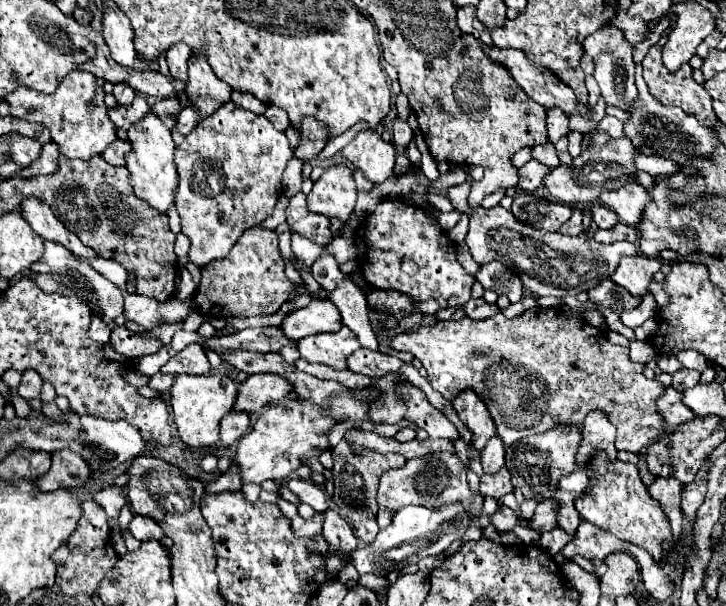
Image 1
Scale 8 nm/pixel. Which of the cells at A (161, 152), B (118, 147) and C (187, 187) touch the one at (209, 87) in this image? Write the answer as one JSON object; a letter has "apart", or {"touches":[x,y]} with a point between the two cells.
{"A":"apart","B":"apart","C":{"touches":[216,109]}}

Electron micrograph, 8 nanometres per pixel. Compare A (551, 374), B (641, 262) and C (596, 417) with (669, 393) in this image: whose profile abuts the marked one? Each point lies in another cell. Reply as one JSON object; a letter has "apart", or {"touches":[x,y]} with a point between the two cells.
{"A":{"touches":[655,407]},"B":"apart","C":"apart"}

